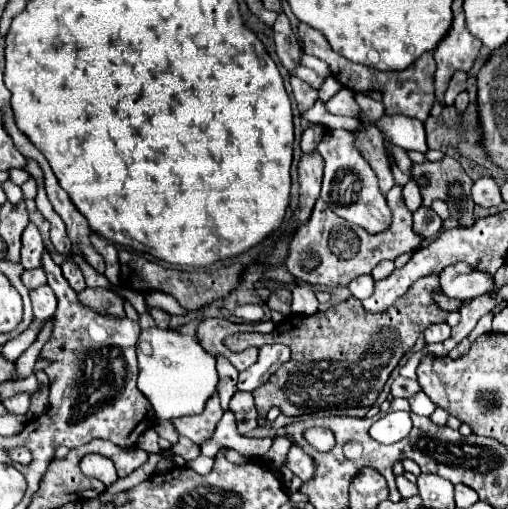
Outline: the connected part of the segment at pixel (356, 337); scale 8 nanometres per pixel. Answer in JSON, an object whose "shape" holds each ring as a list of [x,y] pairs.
{"shape":[[[426,276],[414,282],[414,286],[382,314],[366,312],[360,300],[348,298],[346,302],[334,304],[326,312],[318,312],[310,318],[290,314],[272,334],[228,336],[226,346],[234,352],[242,352],[246,346],[260,348],[264,344],[282,342],[292,350],[290,360],[280,366],[264,386],[252,392],[260,414],[266,414],[272,406],[280,408],[284,416],[372,406],[400,358],[416,344],[420,332],[430,324],[446,320],[448,312],[440,310],[432,300],[436,288],[438,276]]]}

